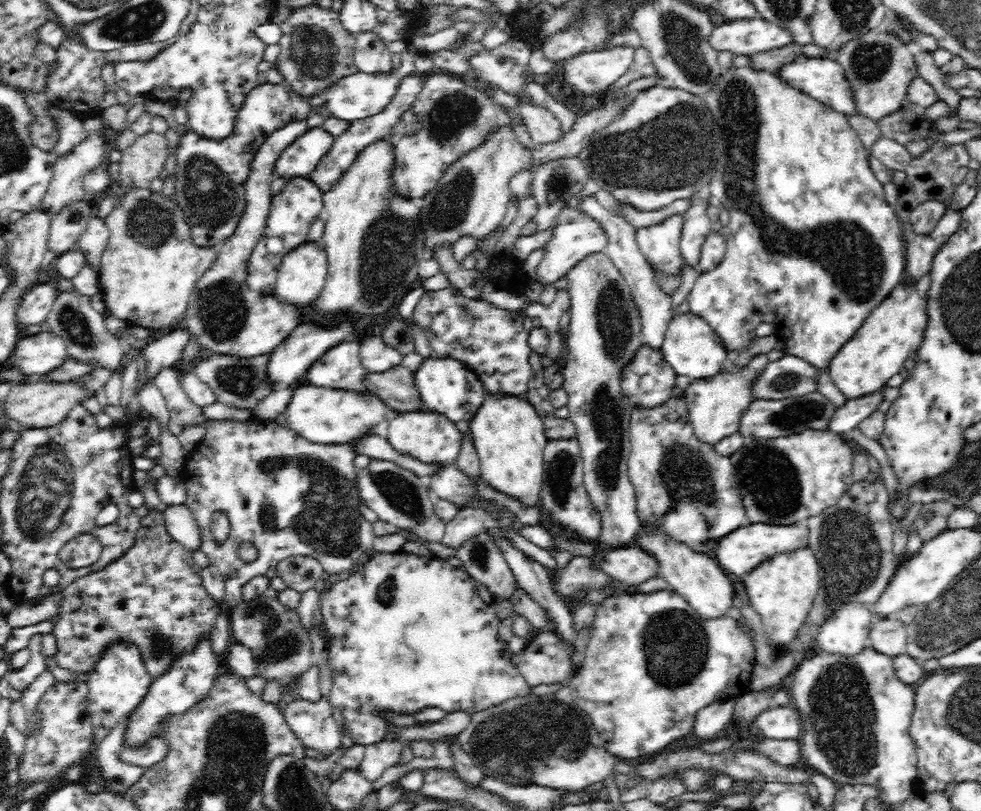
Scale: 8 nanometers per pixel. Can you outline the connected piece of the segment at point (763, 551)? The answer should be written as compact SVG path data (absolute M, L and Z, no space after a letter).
M750 524L744 528L734 530L719 542L712 556L720 567L728 574L738 577L748 575L754 568L778 556L778 554L794 554L796 550L809 547L808 527L804 524L788 526L773 526L770 524Z

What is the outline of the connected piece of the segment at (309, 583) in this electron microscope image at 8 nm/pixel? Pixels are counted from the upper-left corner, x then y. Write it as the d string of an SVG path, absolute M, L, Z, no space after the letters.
M290 556L286 560L282 560L278 566L275 567L277 571L277 576L282 577L288 587L303 593L305 590L310 590L314 588L314 583L318 582L322 578L324 571L324 566L320 561L316 560L312 556Z

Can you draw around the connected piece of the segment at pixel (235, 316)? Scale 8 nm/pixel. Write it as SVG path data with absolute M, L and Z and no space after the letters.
M292 118L284 126L277 127L256 146L255 158L244 186L246 204L236 230L217 249L216 260L196 283L191 302L182 318L181 326L188 330L189 336L201 348L206 348L214 354L240 358L269 355L301 323L298 308L280 303L272 295L261 297L249 290L245 280L251 252L267 224L273 197L270 190L274 177L273 163L276 163L277 156L286 147L291 146L296 138L310 129L312 128L308 128L306 118Z

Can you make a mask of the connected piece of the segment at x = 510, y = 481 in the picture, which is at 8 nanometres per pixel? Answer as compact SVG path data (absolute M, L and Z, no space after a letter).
M489 393L478 412L467 422L459 422L461 432L470 432L476 447L481 478L500 493L528 510L542 508L544 449L547 442L544 423L526 399Z

